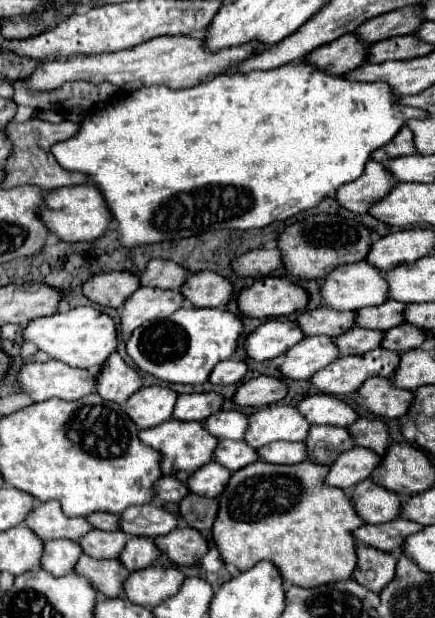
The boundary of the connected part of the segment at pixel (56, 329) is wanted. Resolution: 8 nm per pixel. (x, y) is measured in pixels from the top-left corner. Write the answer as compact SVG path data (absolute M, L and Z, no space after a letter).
M75 307L67 313L59 311L47 317L37 317L27 327L23 327L23 339L33 343L39 351L45 351L53 359L87 371L91 367L101 367L107 355L111 355L117 347L115 321L93 307Z

